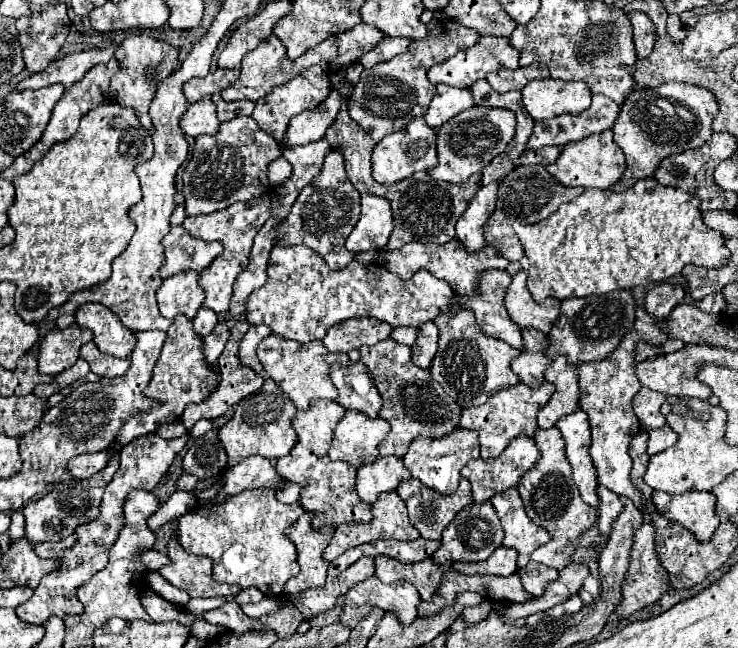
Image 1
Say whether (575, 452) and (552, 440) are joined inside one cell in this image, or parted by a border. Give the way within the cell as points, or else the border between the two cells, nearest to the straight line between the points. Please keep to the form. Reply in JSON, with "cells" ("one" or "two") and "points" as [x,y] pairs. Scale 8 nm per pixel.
{"cells":"two","points":[[556,427],[562,433],[565,442],[566,458],[570,463],[572,476],[580,491],[580,496],[586,504],[597,509]]}

